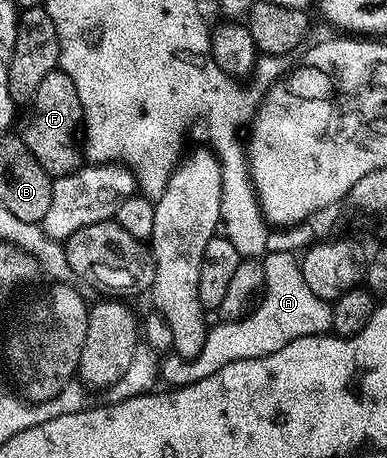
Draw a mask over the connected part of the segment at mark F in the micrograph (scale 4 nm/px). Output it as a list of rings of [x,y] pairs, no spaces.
[[[59,70],[46,74],[26,112],[28,117],[24,120],[24,129],[18,132],[18,138],[26,150],[34,154],[38,166],[42,166],[42,170],[53,178],[65,176],[81,167],[82,148],[78,137],[82,132],[84,111],[82,102],[78,102],[78,89],[67,74]]]

